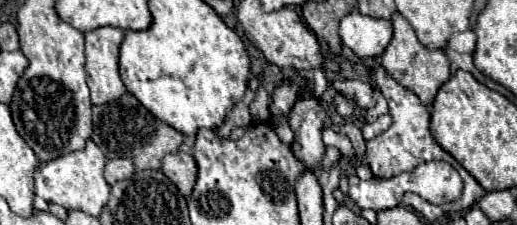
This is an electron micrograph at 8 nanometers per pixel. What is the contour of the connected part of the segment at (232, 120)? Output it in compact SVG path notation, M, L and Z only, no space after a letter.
M247 89L247 91L245 91L245 95L243 95L243 99L241 99L239 103L235 103L235 105L233 105L233 109L227 113L225 123L217 129L217 135L219 135L219 137L227 139L227 137L229 137L229 133L231 133L231 129L235 129L235 127L243 127L243 125L247 125L247 123L251 121L249 105L251 105L251 101L253 101L253 99L255 99L255 93L253 93L251 89Z

